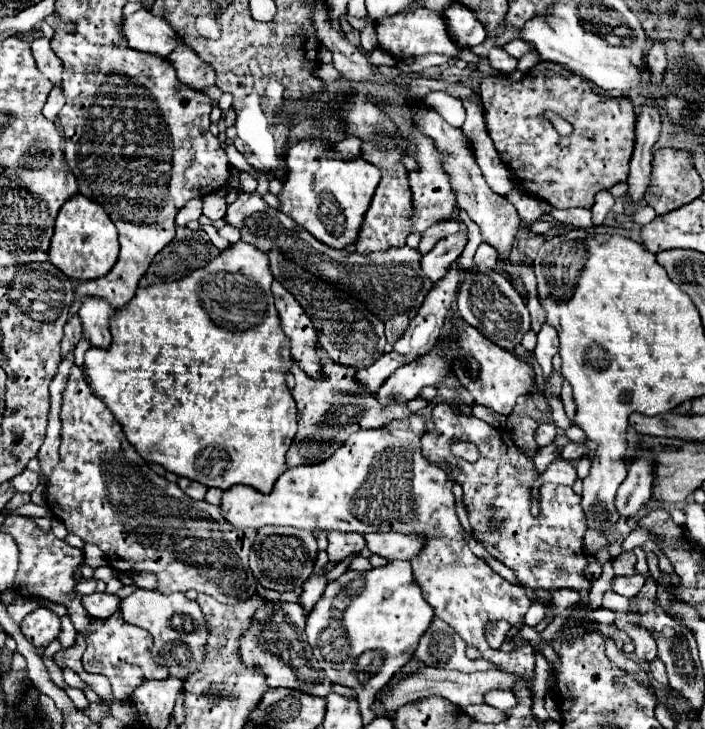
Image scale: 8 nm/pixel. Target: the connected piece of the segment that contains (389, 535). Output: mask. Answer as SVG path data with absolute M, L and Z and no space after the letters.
M376 532L364 534L366 546L372 554L386 560L412 560L420 554L426 544L422 534L402 534L402 532Z

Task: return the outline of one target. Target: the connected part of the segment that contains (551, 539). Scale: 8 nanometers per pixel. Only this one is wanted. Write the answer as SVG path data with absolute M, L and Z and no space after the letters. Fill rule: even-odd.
M438 402L432 410L432 424L422 438L422 454L430 462L448 462L452 466L450 478L464 488L464 502L470 514L474 538L490 552L492 558L500 560L516 574L520 586L530 592L556 592L560 588L574 588L580 594L580 602L574 606L572 616L564 620L562 636L574 628L596 632L596 622L580 620L592 612L592 608L588 608L592 582L584 574L588 560L584 556L586 522L580 508L580 496L570 486L548 484L548 492L540 492L540 514L532 516L530 490L540 476L534 468L534 460L530 460L530 456L514 444L506 428L490 426L472 414L466 416L454 412L454 408L450 408L446 402ZM454 438L474 442L478 446L480 458L474 464L456 458L448 448L448 442Z

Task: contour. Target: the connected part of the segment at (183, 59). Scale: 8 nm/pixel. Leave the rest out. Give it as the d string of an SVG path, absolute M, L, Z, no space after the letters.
M180 46L178 50L170 53L168 60L172 60L178 79L192 86L194 90L204 90L208 86L214 86L214 80L216 80L214 68L202 62L192 48Z

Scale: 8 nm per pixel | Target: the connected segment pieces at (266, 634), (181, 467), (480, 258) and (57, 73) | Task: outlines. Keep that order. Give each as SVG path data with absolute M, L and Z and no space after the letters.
M272 600L254 616L256 622L252 622L252 626L244 632L240 644L240 656L244 658L244 662L248 662L248 666L258 664L268 678L268 686L272 688L294 688L316 696L328 696L332 692L330 680L326 678L326 674L322 674L320 668L316 668L316 660L308 658L306 654L306 650L310 650L310 644L306 642L306 618L302 606L298 602Z
M236 242L236 246L230 246L226 252L218 254L210 264L204 268L194 270L192 274L184 276L176 282L164 282L164 284L152 284L148 288L138 288L136 296L128 306L112 318L112 344L110 348L96 348L90 346L86 350L84 358L84 372L88 376L88 382L94 390L94 394L104 400L104 404L112 410L118 424L124 428L124 434L128 442L136 448L136 452L144 460L152 460L160 466L164 466L168 472L174 472L178 476L196 480L204 486L216 486L222 490L228 490L236 484L246 484L262 494L268 494L274 488L276 478L288 468L286 466L286 452L290 448L290 442L296 434L296 402L286 386L284 374L290 370L292 356L290 356L290 342L288 336L282 332L280 316L274 306L274 298L270 292L274 276L270 272L270 260L264 252L260 252L256 246L248 242Z
M482 242L482 244L478 246L478 250L476 250L476 256L474 256L474 262L476 262L476 266L496 268L498 260L500 260L500 256L496 254L496 250L494 250L490 244Z
M38 38L30 46L32 46L32 54L36 58L36 64L38 64L40 72L48 80L58 82L62 72L64 72L64 66L62 66L62 60L56 56L56 52L50 48L50 40L48 38Z

